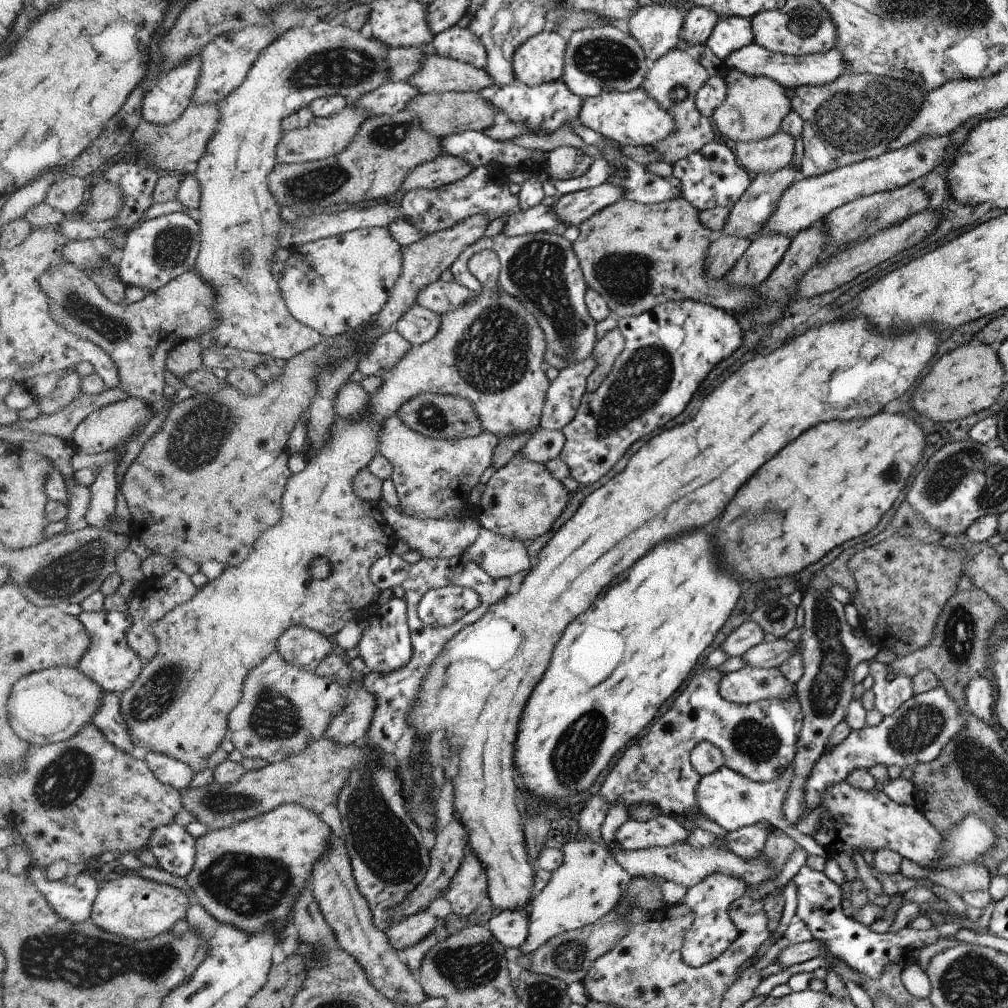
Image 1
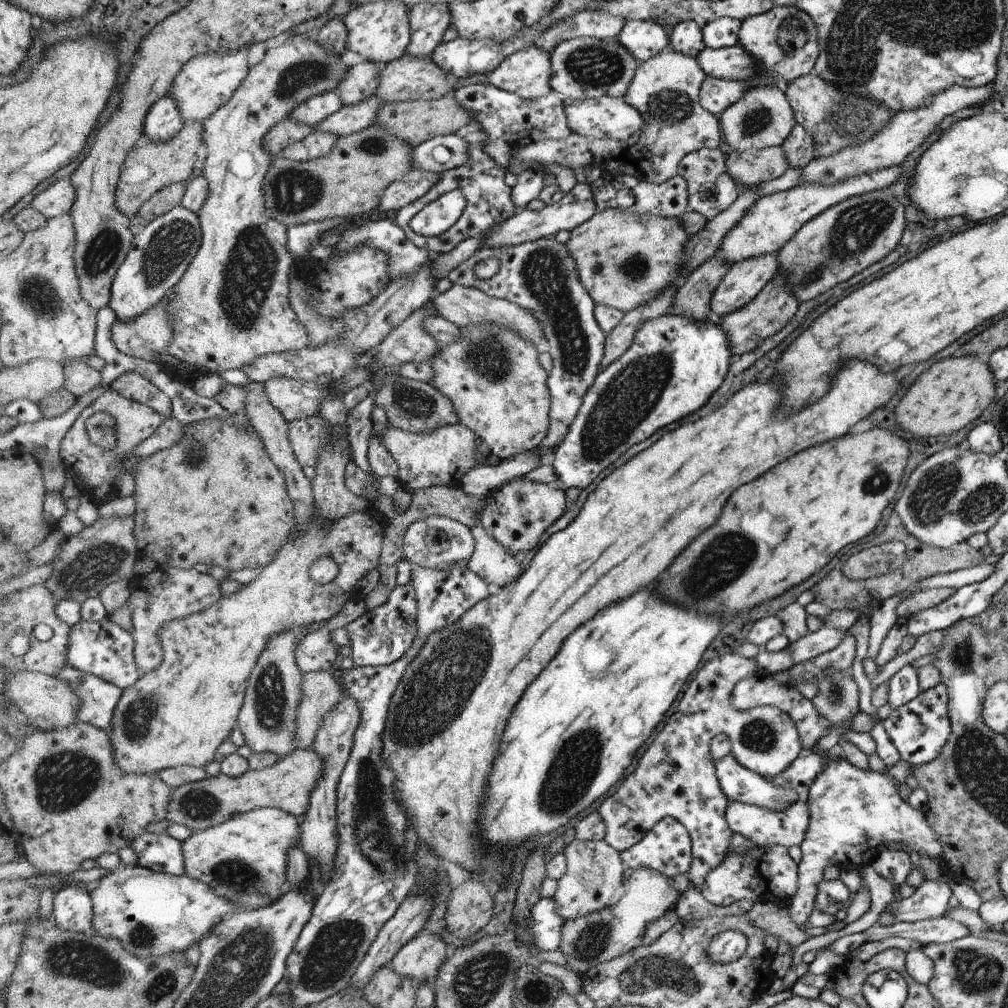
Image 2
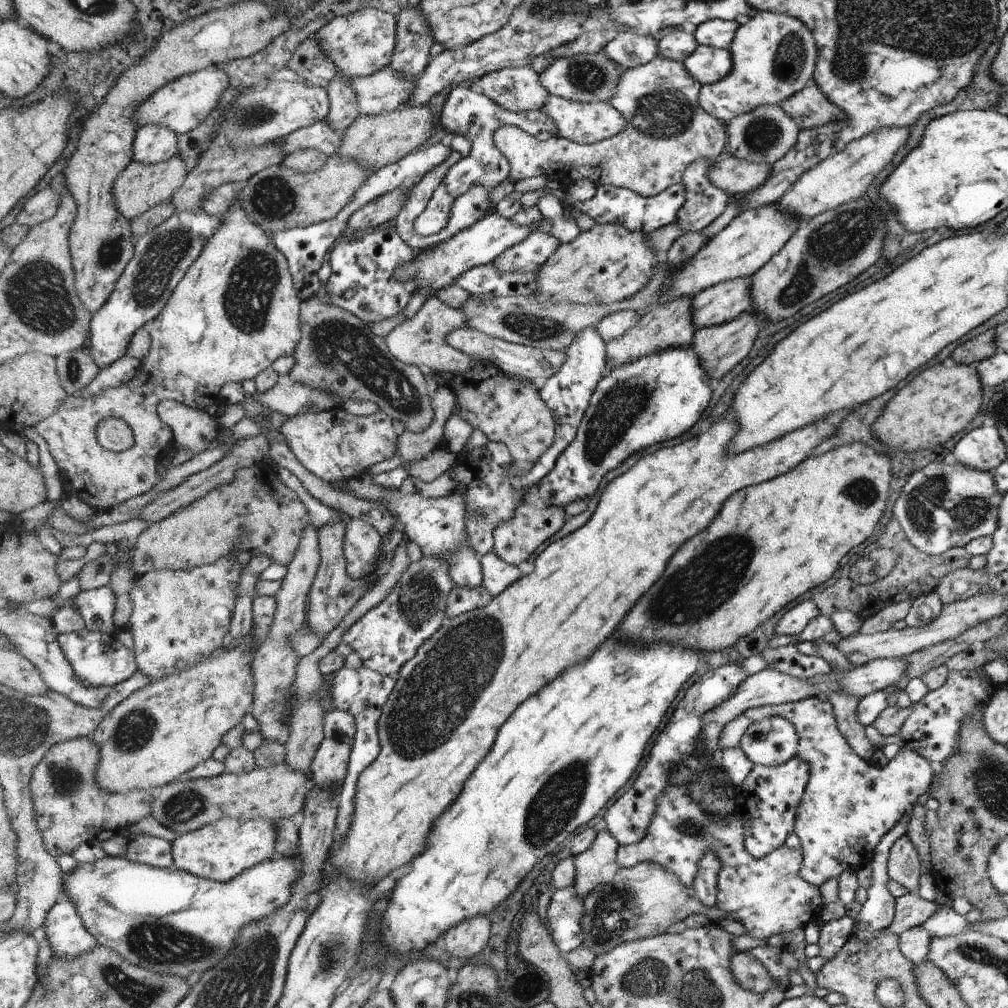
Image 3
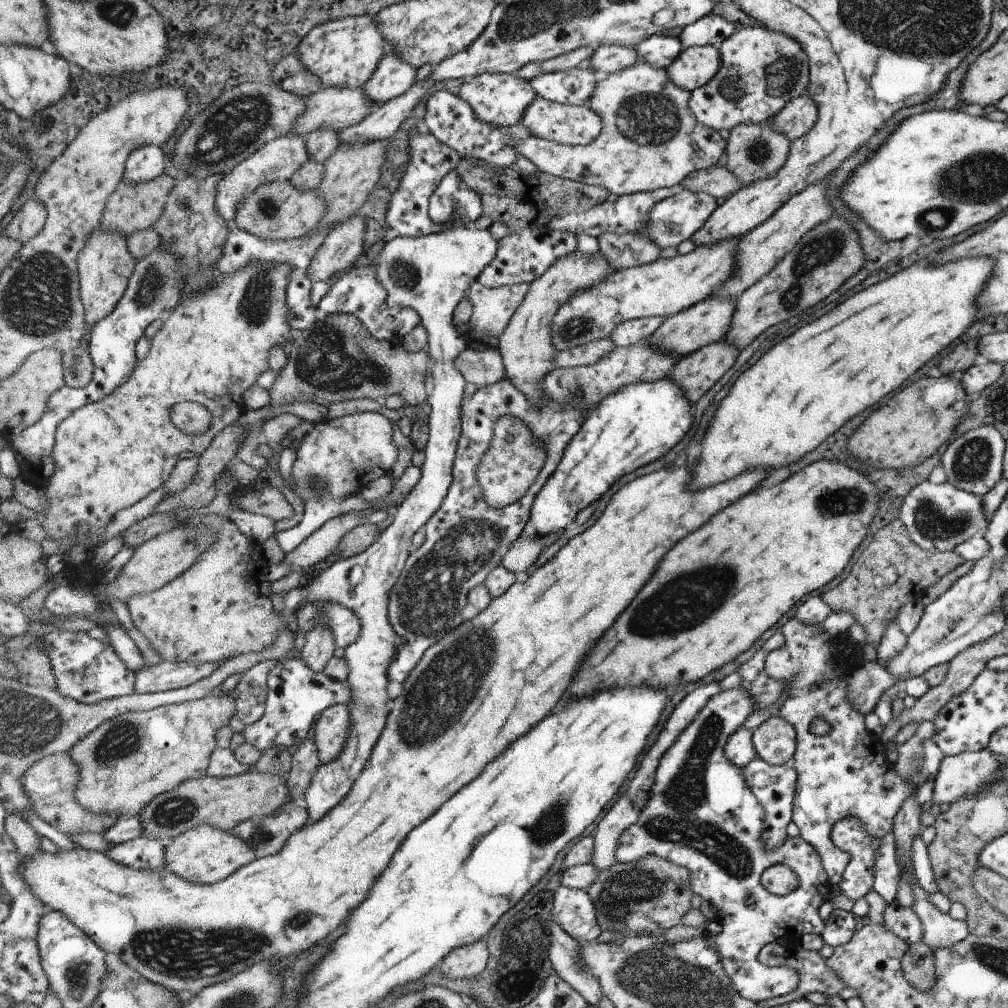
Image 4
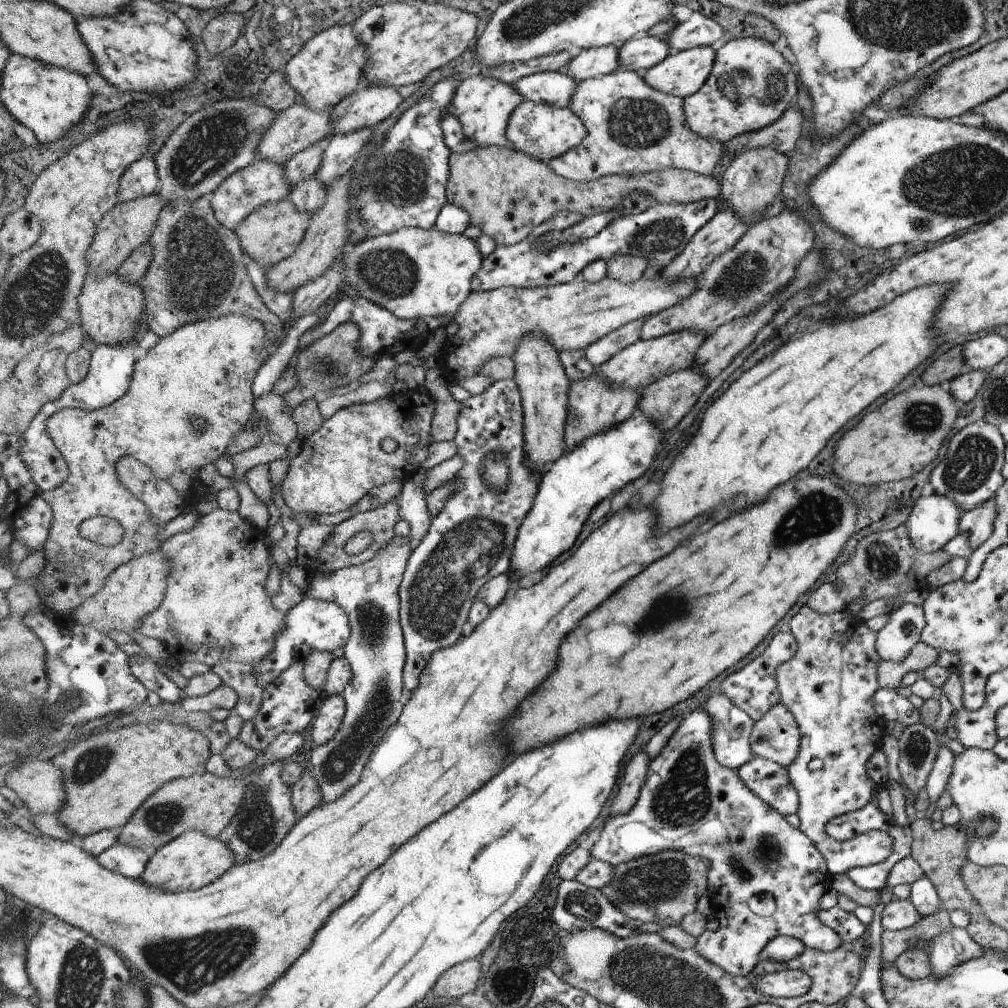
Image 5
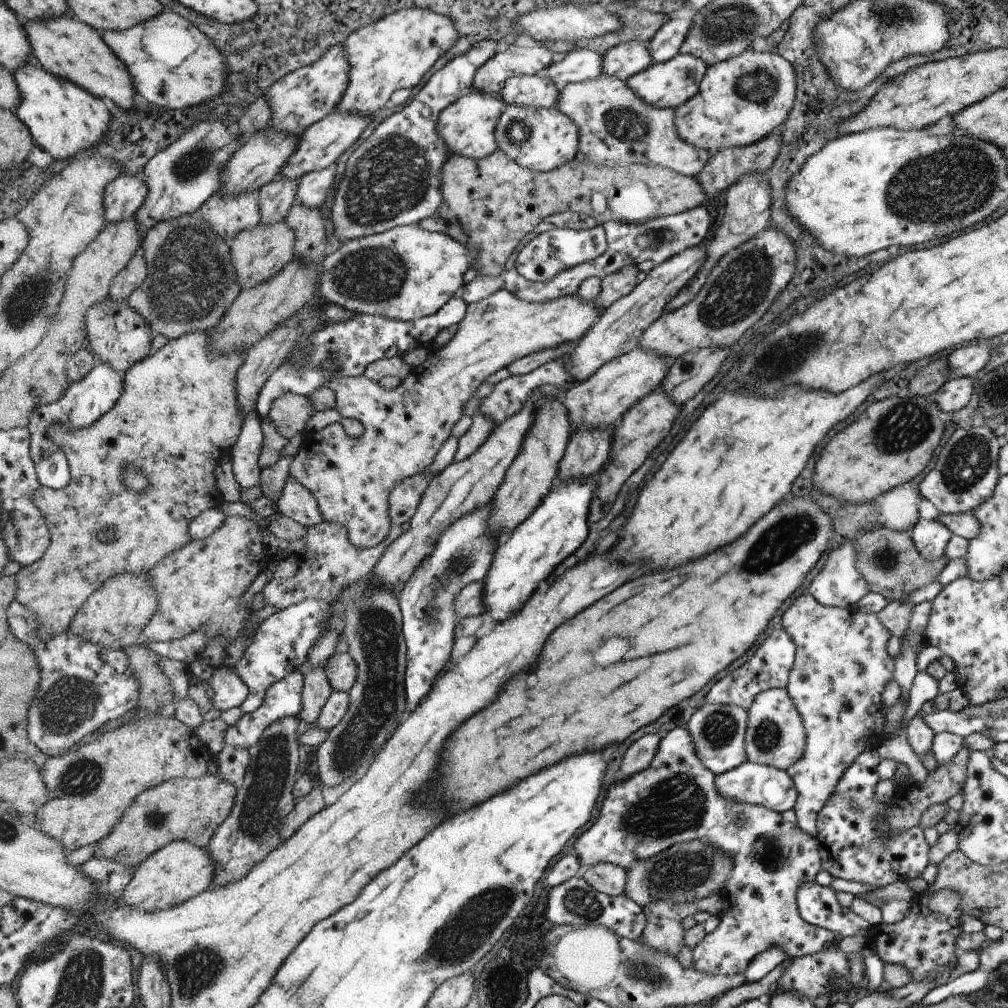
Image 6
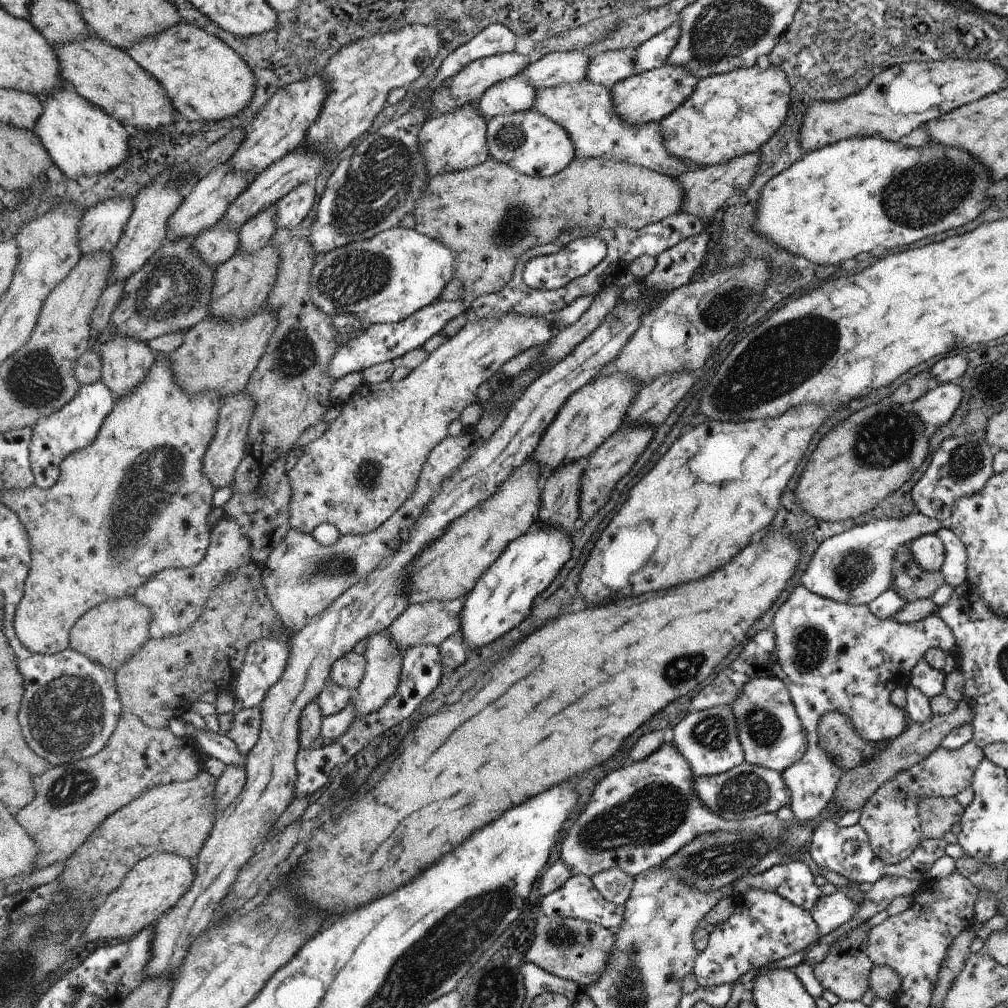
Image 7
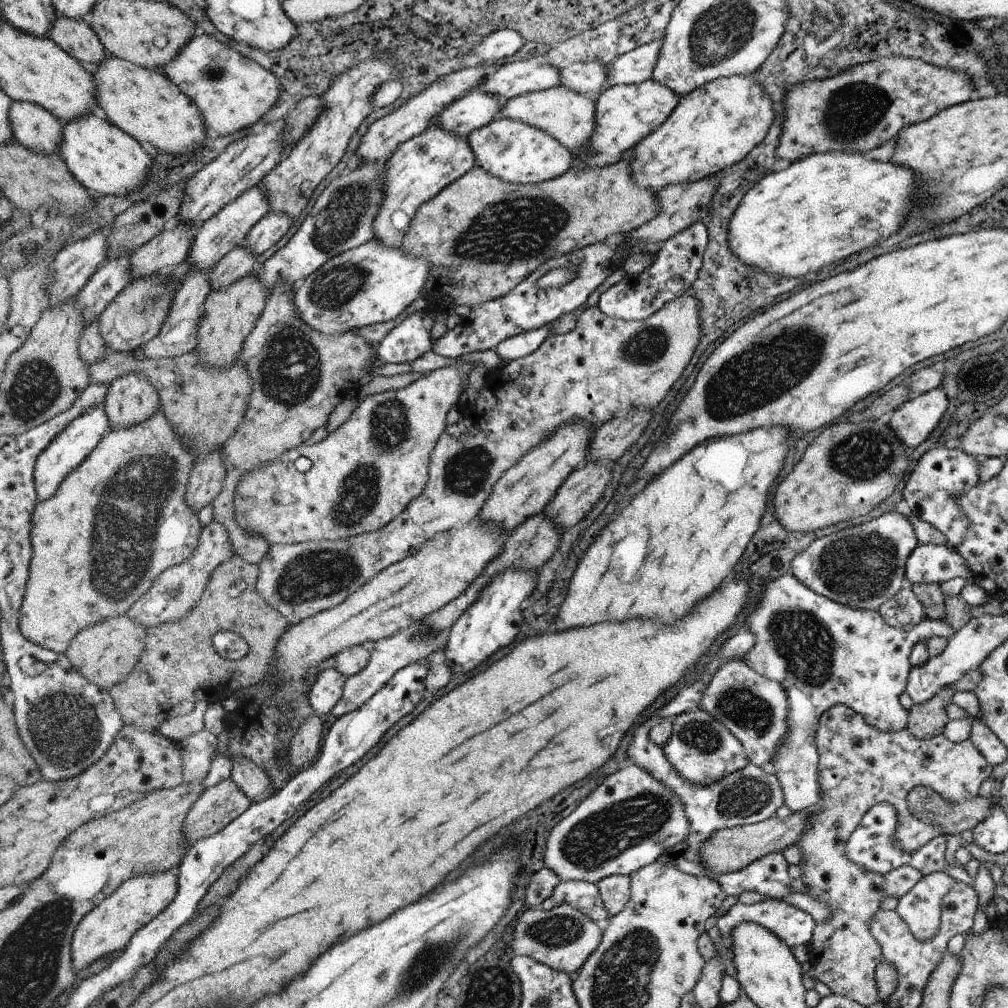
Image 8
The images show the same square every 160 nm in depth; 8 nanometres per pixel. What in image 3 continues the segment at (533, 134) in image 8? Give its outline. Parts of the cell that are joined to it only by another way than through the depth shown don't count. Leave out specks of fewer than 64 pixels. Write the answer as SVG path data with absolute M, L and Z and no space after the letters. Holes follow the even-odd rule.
M549 95L541 111L550 117L557 126L557 135L562 139L568 139L579 145L589 145L615 137L623 131L625 118L607 101L596 101L593 103L581 103L580 101L569 101L554 95Z

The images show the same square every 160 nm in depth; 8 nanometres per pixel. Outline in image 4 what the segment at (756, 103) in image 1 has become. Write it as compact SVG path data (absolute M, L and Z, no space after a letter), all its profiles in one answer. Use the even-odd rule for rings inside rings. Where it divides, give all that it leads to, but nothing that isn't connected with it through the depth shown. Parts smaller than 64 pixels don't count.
M769 122L757 125L743 123L729 131L728 137L726 167L737 176L742 187L776 175L789 155L791 142L783 134L774 132Z

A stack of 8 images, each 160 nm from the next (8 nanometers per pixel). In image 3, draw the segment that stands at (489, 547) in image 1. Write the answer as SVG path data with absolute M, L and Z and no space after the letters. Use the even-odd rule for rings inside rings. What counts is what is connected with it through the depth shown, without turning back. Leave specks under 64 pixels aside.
M494 552L485 554L480 560L483 572L482 586L492 597L498 596L522 576L517 566L498 558Z

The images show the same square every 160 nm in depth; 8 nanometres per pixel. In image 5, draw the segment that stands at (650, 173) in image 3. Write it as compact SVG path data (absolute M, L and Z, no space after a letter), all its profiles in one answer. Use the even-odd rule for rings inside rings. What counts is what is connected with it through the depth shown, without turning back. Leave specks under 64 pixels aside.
M624 68L603 77L583 80L577 84L576 93L573 94L568 108L581 117L588 134L576 148L546 164L550 165L555 173L580 182L592 182L608 175L631 175L672 168L711 175L720 160L724 144L708 140L689 129L685 123L684 102L683 98L658 92L648 86L642 72L627 71Z

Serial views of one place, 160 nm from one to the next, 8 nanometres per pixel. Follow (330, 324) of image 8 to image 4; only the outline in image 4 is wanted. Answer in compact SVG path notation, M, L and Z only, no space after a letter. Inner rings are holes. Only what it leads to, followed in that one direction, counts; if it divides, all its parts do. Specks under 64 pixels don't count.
M474 226L462 228L448 228L429 235L420 235L418 237L403 237L402 235L390 234L385 239L384 247L378 249L380 253L373 260L375 275L377 281L386 289L387 299L393 308L409 308L415 310L421 318L421 324L426 328L428 334L427 352L430 358L431 378L429 384L429 398L432 411L428 422L429 439L425 446L424 464L421 467L420 482L407 494L402 504L396 508L396 516L392 523L382 532L366 550L359 552L353 557L348 557L336 561L331 566L327 566L305 586L292 589L280 596L285 602L285 609L288 612L295 612L302 605L316 603L317 597L325 598L326 601L342 603L346 608L357 614L361 622L359 637L345 648L346 662L349 665L349 676L346 682L349 683L352 700L347 704L351 718L348 736L341 753L326 764L318 765L316 774L305 790L302 805L309 814L310 822L320 820L328 810L332 810L340 801L348 796L350 789L356 784L357 778L364 772L365 766L372 756L372 750L387 724L387 717L390 714L390 698L386 693L388 680L390 679L390 666L397 654L397 649L401 644L401 636L394 630L390 622L389 602L391 591L396 586L398 579L401 578L408 562L409 554L412 552L411 540L419 528L422 528L429 518L441 508L445 497L449 492L449 486L453 482L453 462L456 460L457 444L461 438L461 409L463 407L464 386L467 382L460 374L460 371L454 366L457 356L467 348L466 340L462 338L458 328L452 323L452 316L460 300L468 297L468 292L477 277L488 266L496 256L497 240L492 238L489 229L477 230Z

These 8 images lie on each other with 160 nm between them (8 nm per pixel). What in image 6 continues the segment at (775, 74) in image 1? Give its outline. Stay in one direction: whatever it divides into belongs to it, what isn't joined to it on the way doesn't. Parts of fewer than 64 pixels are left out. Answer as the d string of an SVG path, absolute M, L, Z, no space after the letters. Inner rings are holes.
M679 52L669 61L654 63L646 70L627 78L625 82L646 104L659 109L676 109L698 92L707 68L707 64L702 59Z

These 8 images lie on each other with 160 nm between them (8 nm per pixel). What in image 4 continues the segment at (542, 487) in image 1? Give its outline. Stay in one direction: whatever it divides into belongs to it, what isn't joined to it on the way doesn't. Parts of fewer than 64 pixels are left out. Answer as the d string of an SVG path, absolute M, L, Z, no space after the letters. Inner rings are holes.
M521 536L507 553L506 558L501 562L501 565L513 575L516 572L526 572L538 558L540 550L542 550L543 542L541 538L544 537L531 537L524 538Z

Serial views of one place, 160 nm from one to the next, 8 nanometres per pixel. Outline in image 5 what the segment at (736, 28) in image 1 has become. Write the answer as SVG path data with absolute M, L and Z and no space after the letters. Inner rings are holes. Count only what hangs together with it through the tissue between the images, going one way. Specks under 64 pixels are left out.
M693 11L685 22L677 21L664 42L668 45L669 54L673 55L694 47L710 47L724 32L720 24Z

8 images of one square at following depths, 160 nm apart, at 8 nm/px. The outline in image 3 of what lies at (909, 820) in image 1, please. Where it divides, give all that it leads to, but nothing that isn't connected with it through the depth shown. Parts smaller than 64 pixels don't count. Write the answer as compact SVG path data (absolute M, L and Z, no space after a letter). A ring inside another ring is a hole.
M817 696L800 699L781 705L766 705L750 709L744 713L753 721L765 718L782 717L789 720L797 729L800 744L797 756L809 766L809 780L797 810L794 832L798 835L803 850L801 876L809 883L820 886L828 879L839 877L846 871L858 871L874 855L876 845L905 814L911 816L913 806L922 798L922 794L931 794L934 782L938 780L940 768L917 750L904 749L890 764L880 766L872 760L863 759L851 746L836 726L836 711L827 699L819 700Z

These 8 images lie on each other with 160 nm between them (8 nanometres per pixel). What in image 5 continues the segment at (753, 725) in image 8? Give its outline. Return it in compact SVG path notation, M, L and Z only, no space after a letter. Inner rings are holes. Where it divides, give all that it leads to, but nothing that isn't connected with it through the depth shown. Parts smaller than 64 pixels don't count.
M778 701L757 720L749 739L754 756L788 767L800 752L801 729L793 712Z

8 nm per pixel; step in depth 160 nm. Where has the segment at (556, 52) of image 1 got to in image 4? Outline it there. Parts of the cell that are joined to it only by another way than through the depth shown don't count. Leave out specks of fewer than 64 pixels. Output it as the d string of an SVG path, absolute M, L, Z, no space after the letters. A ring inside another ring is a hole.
M482 73L472 80L466 80L460 90L458 90L457 96L473 107L474 114L477 115L483 123L488 123L495 127L511 128L511 126L516 126L521 122L525 110L532 104L533 100L537 98L537 93L533 87L530 86L529 81L517 77L515 74L516 73Z

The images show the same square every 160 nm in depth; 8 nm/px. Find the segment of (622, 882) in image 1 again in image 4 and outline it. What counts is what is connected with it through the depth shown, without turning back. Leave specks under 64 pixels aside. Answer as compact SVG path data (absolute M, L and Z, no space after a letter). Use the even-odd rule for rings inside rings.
M625 793L606 812L606 816L598 822L593 832L594 846L592 860L597 869L603 871L617 862L615 852L619 843L619 836L638 820L641 811L633 800Z

